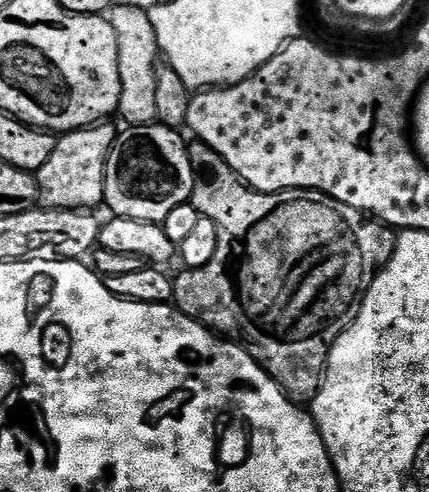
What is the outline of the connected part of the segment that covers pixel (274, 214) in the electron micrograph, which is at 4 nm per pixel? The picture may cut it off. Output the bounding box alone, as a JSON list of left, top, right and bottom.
[173,138,397,405]

